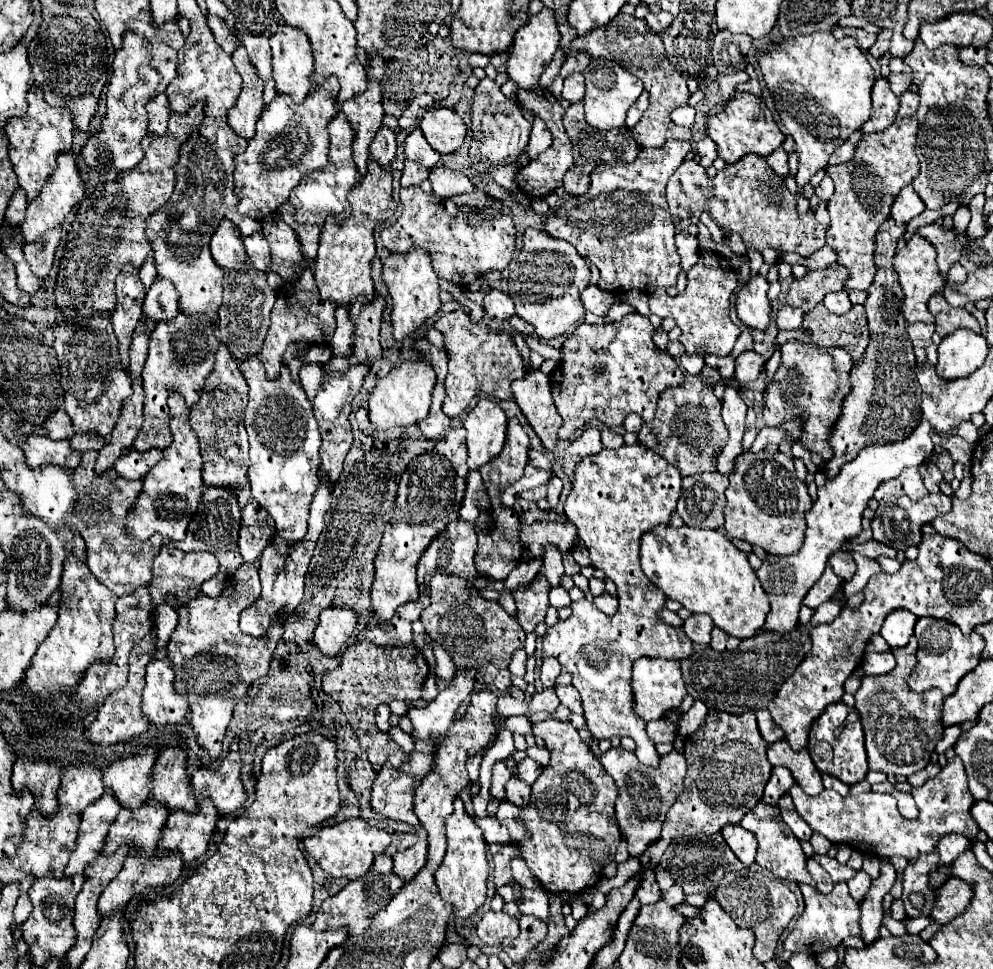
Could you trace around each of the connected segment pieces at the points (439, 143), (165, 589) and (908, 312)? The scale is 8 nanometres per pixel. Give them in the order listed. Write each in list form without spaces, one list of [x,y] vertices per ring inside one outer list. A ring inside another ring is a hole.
[[[450,108],[428,110],[420,122],[424,138],[438,154],[456,152],[466,136],[466,124]]]
[[[162,548],[160,554],[154,560],[154,568],[152,568],[152,580],[150,580],[150,596],[152,596],[152,614],[150,614],[150,622],[152,616],[156,616],[156,604],[166,604],[166,596],[172,594],[176,598],[176,606],[186,604],[188,600],[196,598],[201,592],[200,586],[202,582],[210,580],[214,574],[218,572],[218,564],[216,564],[216,556],[212,556],[212,552],[196,552],[196,554],[186,554],[178,548]]]
[[[914,234],[908,240],[906,248],[896,252],[892,266],[894,266],[896,274],[898,274],[898,284],[902,286],[902,292],[904,292],[900,312],[906,318],[906,322],[932,322],[934,316],[928,312],[926,302],[930,300],[930,296],[938,294],[946,284],[946,280],[936,272],[938,266],[936,266],[936,250],[934,250],[934,246],[928,240],[924,240],[922,236]]]

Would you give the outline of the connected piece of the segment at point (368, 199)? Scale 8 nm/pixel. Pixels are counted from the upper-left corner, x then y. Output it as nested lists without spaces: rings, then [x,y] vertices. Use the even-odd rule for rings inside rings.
[[[368,160],[368,172],[364,180],[360,180],[352,192],[348,194],[352,204],[352,214],[344,222],[336,222],[328,216],[320,234],[320,248],[316,256],[316,284],[320,288],[322,300],[334,300],[338,306],[350,304],[352,296],[374,298],[372,284],[372,260],[376,256],[374,248],[374,230],[378,224],[388,220],[396,212],[396,204],[392,200],[392,172],[374,160]]]

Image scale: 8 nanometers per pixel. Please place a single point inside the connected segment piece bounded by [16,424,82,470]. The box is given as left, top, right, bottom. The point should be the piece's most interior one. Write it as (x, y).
(39, 450)

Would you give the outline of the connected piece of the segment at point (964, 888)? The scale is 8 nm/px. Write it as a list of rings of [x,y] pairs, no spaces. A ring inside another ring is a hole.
[[[950,878],[942,888],[936,890],[936,904],[930,912],[930,918],[938,924],[946,924],[964,912],[964,908],[970,904],[970,898],[972,888],[958,878]]]

